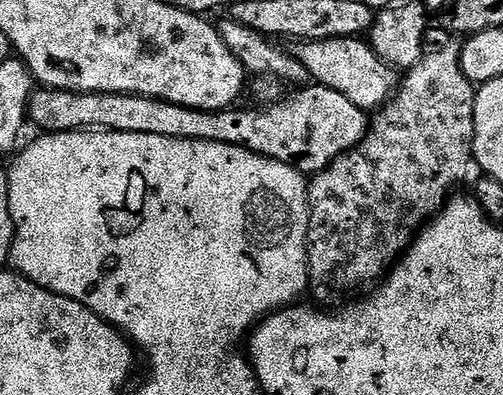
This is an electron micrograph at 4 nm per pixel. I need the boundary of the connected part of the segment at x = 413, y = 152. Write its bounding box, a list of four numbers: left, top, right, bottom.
[308,43,477,306]

